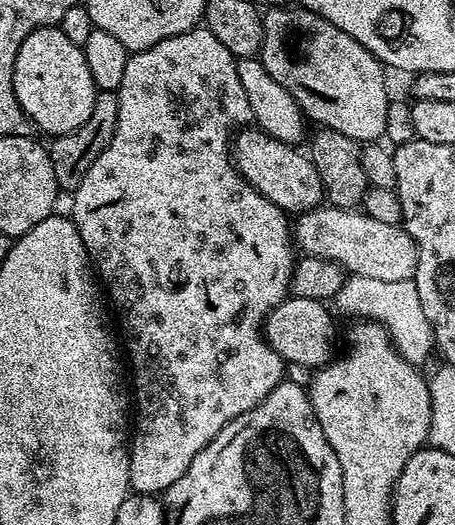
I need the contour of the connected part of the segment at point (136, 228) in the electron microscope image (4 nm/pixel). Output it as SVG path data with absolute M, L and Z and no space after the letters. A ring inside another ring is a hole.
M199 25L193 27L191 31L180 33L176 37L168 37L164 41L160 41L156 45L152 45L143 51L135 51L130 55L128 65L124 65L124 81L120 81L118 86L118 100L120 101L120 117L116 121L116 133L112 137L112 141L108 145L108 149L104 149L104 153L100 153L100 157L96 157L96 161L92 161L92 169L88 169L88 173L84 173L84 181L80 181L80 185L72 192L74 199L74 212L72 218L76 229L80 233L80 237L86 246L87 256L96 268L97 274L102 274L101 282L104 284L104 291L110 294L110 299L114 302L114 307L118 310L118 319L122 322L122 331L126 334L126 351L130 354L130 367L134 370L134 391L132 387L132 407L138 412L132 415L132 438L128 443L130 453L130 485L135 492L144 495L157 496L164 493L176 481L180 481L180 477L184 477L184 473L188 469L188 465L192 465L192 457L196 457L196 453L200 453L200 449L204 449L204 445L208 445L212 441L212 437L216 437L224 429L224 425L228 425L236 417L240 417L248 409L252 409L260 401L264 401L264 397L268 397L268 393L272 393L272 389L276 389L278 383L283 382L282 375L288 370L287 364L276 353L276 349L272 349L272 345L266 340L264 334L264 324L266 318L270 316L270 312L278 307L283 299L287 298L290 291L290 278L294 272L296 262L296 243L292 238L292 223L288 218L287 212L279 209L275 203L268 201L258 190L241 175L234 166L232 158L232 140L237 132L249 128L254 123L254 114L252 113L252 105L248 105L248 96L244 94L244 85L240 85L240 73L238 72L238 60L234 58L232 53L228 53L228 49L224 49L224 45L220 45L220 41L216 41L216 37L212 37L212 33L206 30L205 26Z

